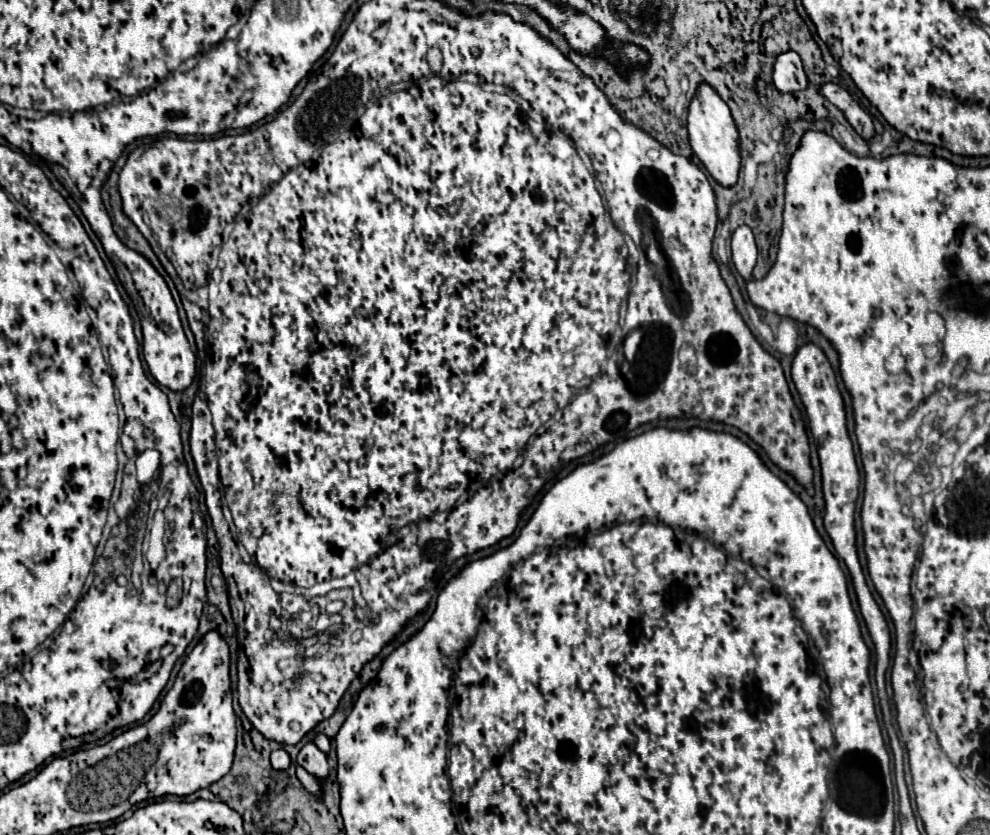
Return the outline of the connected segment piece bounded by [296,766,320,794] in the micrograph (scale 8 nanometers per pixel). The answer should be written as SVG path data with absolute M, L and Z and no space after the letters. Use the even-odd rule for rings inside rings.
M296 766L296 776L298 776L298 780L304 784L304 788L308 792L312 792L312 794L318 794L320 792L320 782L312 774L308 774L302 766Z

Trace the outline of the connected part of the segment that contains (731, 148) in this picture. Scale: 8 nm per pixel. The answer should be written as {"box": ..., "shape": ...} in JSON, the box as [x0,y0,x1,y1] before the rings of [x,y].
{"box":[688,82,740,186],"shape":[[[702,82],[698,86],[698,90],[690,102],[688,134],[690,134],[690,146],[692,146],[694,154],[702,160],[702,164],[714,176],[714,180],[720,182],[722,186],[736,184],[738,168],[740,168],[738,132],[736,132],[736,126],[734,126],[734,120],[730,116],[726,102],[718,96],[718,92],[708,82]]]}

